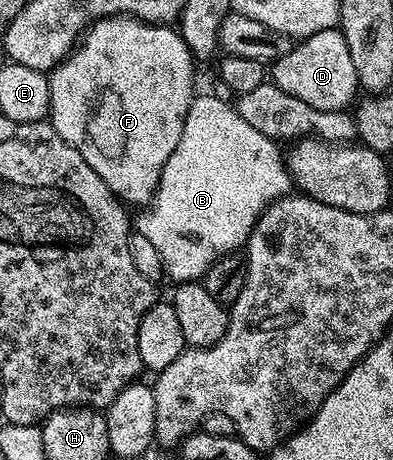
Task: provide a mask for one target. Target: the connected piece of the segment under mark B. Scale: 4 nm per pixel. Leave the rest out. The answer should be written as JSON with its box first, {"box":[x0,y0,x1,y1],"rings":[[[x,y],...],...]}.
{"box":[136,94,291,282],"rings":[[[212,94],[195,95],[188,118],[184,118],[184,134],[180,134],[180,146],[172,150],[164,170],[160,174],[154,199],[148,207],[136,216],[136,230],[149,238],[152,246],[162,259],[162,271],[174,282],[198,282],[213,264],[222,256],[237,253],[250,238],[258,215],[273,200],[291,191],[290,171],[286,168],[283,153],[278,153],[279,145],[269,140],[260,130],[248,126],[240,118],[237,107]]]}

